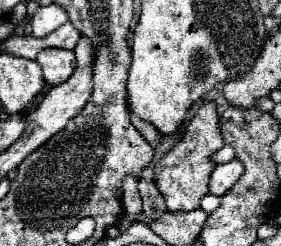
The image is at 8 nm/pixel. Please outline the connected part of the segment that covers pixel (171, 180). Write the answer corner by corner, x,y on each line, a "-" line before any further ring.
213,103
203,105
197,115
191,119
181,143
177,143
161,161
155,165
157,189
165,197
169,211
195,211
201,205
201,199
209,193
209,175
217,167
211,159
225,145
219,129
219,117

